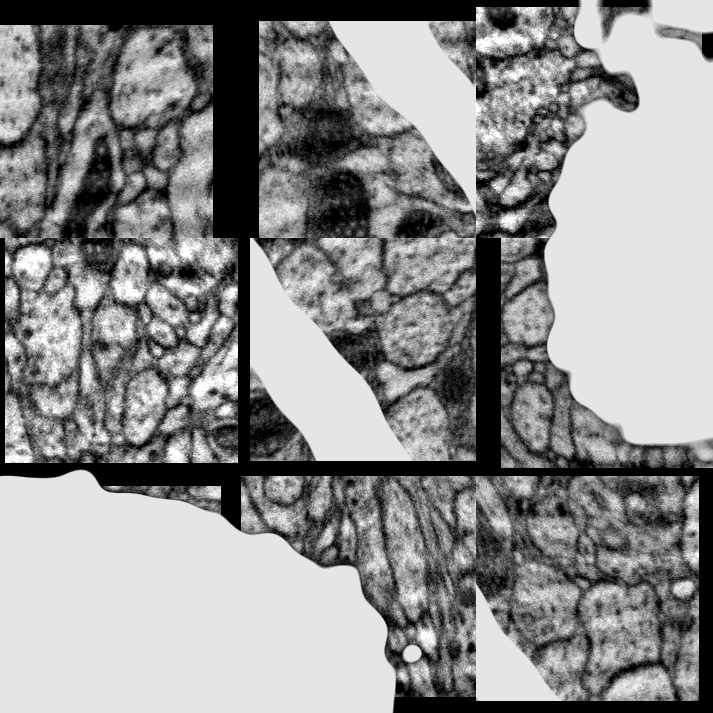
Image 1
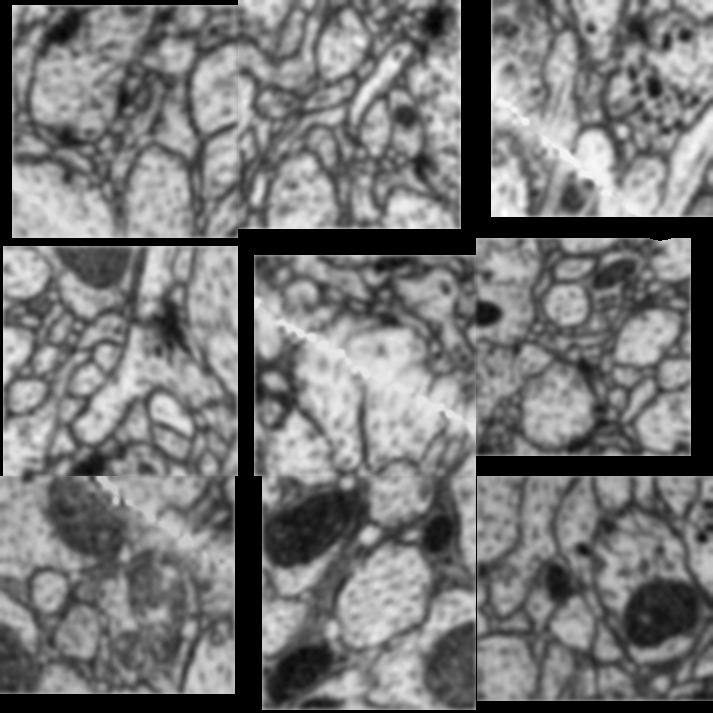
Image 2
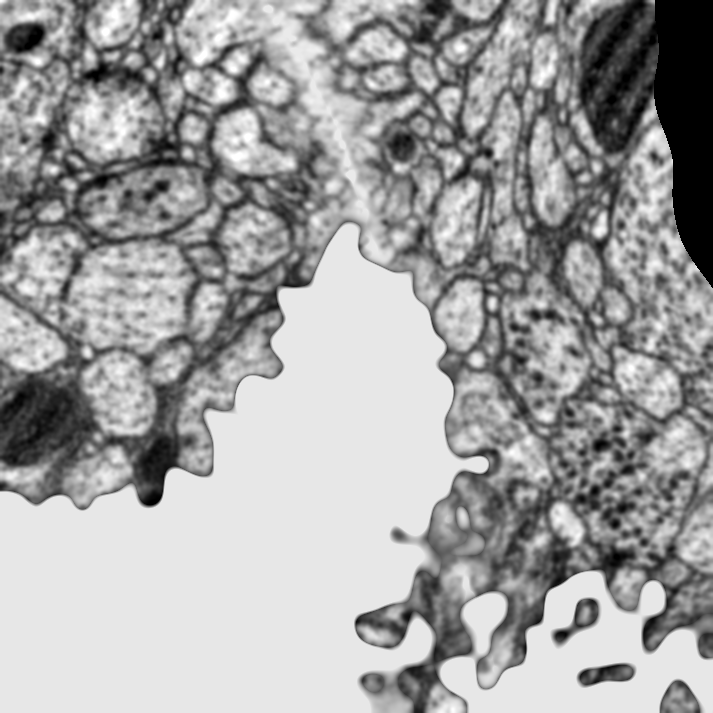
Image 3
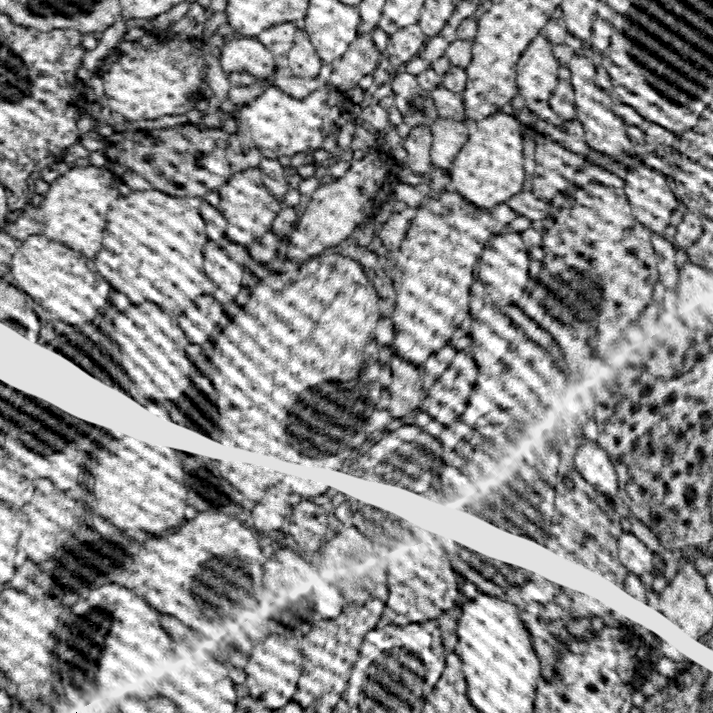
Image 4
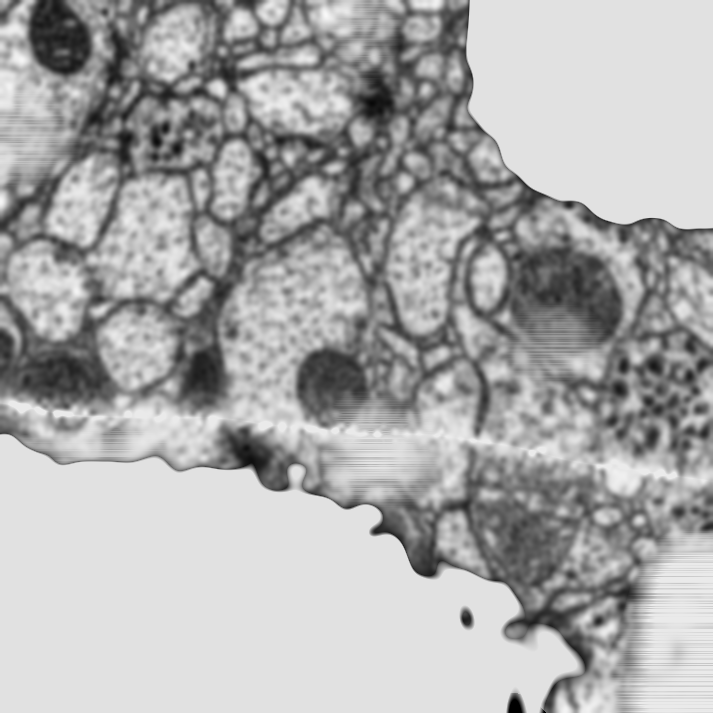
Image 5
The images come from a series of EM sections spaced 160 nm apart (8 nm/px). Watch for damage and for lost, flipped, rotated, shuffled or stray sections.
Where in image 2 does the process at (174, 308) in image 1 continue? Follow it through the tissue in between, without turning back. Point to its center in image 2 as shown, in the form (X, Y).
(608, 648)

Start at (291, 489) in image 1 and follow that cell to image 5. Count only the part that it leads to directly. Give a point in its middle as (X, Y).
(489, 267)

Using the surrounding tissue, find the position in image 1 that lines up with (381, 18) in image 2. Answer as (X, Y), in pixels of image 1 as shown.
(183, 360)

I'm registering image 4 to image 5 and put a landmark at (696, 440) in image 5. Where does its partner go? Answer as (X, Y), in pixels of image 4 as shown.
(679, 407)

